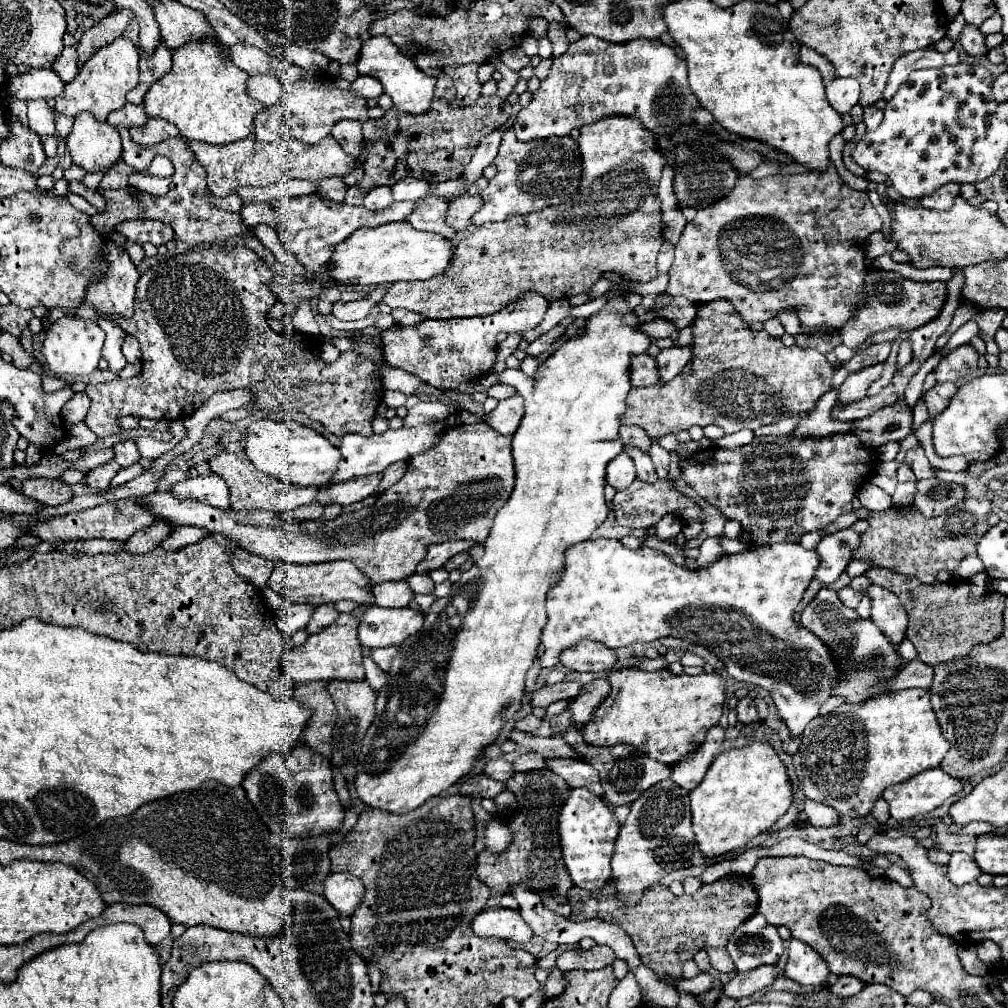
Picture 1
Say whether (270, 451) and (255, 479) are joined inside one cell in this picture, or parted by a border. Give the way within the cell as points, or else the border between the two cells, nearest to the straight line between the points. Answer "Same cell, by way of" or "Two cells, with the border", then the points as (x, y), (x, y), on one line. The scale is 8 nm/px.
Two cells, with the border (245, 452), (249, 460), (255, 465), (255, 468), (266, 472), (268, 475), (275, 476), (276, 479), (282, 480), (284, 483), (298, 484)

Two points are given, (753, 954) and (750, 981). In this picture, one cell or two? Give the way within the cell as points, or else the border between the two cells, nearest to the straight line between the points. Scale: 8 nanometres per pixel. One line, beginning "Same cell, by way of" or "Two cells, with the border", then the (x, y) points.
Two cells, with the border (737, 972), (745, 973), (754, 970), (759, 966), (764, 965), (779, 965)

